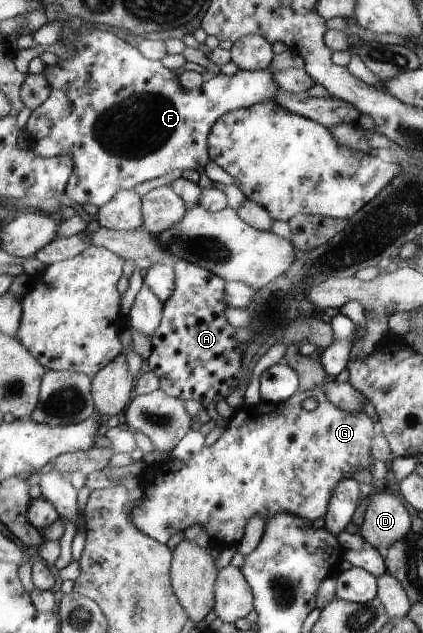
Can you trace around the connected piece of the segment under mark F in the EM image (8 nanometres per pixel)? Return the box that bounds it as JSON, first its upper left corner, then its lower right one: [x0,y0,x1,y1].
[25,26,280,208]

